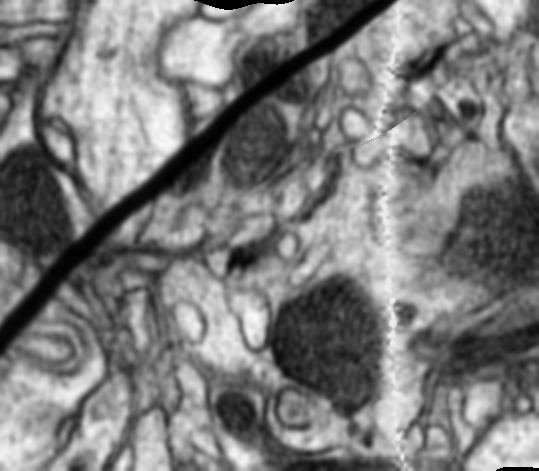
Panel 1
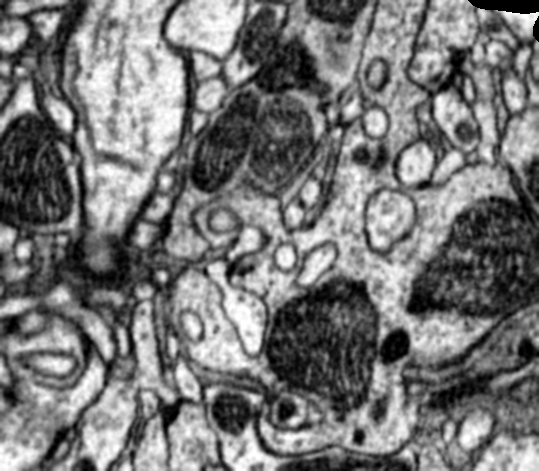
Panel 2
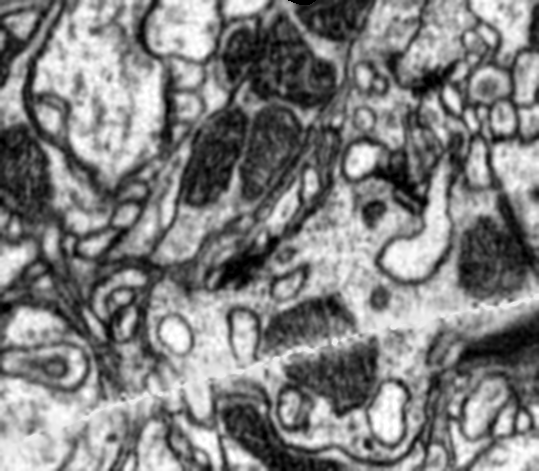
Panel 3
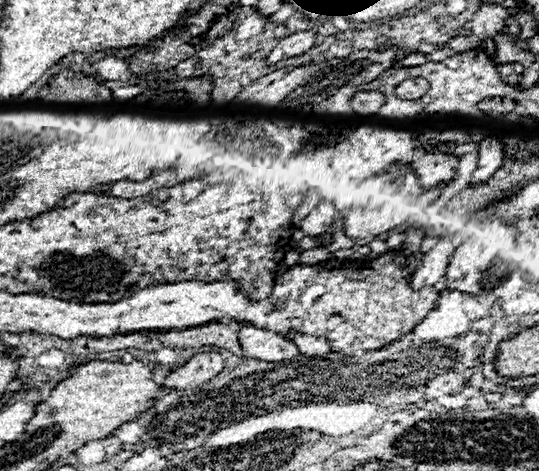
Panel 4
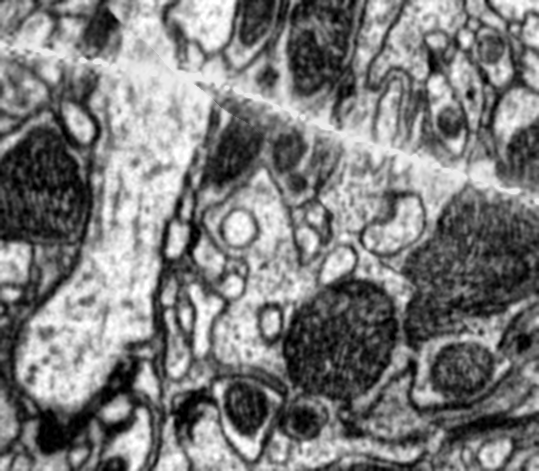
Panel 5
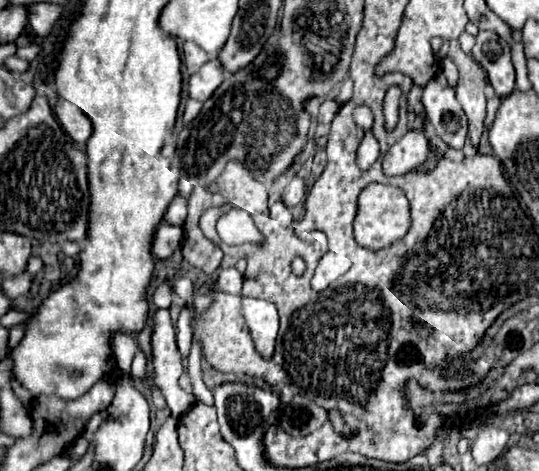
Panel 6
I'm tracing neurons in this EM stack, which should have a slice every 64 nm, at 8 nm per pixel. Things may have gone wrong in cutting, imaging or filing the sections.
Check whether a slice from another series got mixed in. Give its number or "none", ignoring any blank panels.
4

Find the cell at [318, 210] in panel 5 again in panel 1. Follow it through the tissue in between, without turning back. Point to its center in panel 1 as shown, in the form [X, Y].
[316, 177]

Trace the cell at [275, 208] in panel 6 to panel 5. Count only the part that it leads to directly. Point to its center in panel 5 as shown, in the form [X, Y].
[308, 241]

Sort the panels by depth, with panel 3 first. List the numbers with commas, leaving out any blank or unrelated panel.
3, 1, 2, 6, 5

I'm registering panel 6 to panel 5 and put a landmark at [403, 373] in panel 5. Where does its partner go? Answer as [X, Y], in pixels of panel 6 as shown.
[400, 371]

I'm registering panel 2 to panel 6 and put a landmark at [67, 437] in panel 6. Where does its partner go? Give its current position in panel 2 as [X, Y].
[55, 430]

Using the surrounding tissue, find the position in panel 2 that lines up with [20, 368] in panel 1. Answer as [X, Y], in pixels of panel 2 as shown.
[26, 384]

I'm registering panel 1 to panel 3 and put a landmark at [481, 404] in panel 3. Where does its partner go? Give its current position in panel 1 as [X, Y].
[481, 386]

